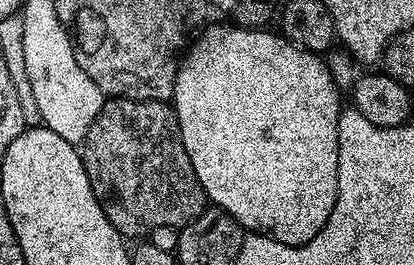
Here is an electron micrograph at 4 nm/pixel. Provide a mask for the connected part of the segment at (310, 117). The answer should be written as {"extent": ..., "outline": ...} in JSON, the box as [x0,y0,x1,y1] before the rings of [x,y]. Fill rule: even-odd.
{"extent":[172,23,340,247],"outline":[[[222,23],[216,24],[215,27],[207,26],[185,48],[184,54],[181,56],[178,72],[174,78],[172,106],[180,125],[184,149],[192,161],[192,169],[204,189],[207,200],[213,206],[221,207],[223,211],[228,212],[247,232],[255,235],[266,235],[284,247],[299,247],[312,241],[312,237],[316,237],[316,233],[320,233],[320,229],[324,229],[324,225],[334,208],[335,155],[338,149],[338,116],[340,114],[338,87],[334,84],[329,69],[322,64],[323,56],[321,54],[305,51],[303,47],[298,47],[295,43],[290,42],[285,35],[281,33],[273,35],[270,29],[229,26],[225,27]]]}

